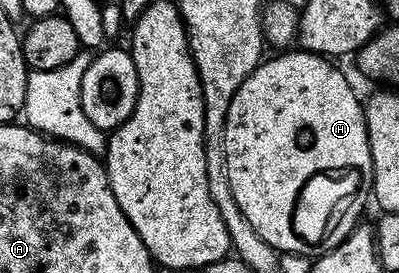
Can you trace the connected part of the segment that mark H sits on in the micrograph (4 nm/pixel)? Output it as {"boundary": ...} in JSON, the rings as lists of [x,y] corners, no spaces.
{"boundary":[[[288,49],[282,53],[272,54],[273,57],[264,58],[259,66],[245,77],[241,89],[233,97],[233,105],[229,105],[229,117],[225,121],[225,161],[227,162],[227,176],[229,177],[229,189],[233,189],[233,201],[237,201],[238,207],[243,210],[245,217],[249,217],[249,225],[257,231],[259,237],[263,238],[269,246],[275,248],[279,253],[288,251],[291,255],[311,255],[318,257],[326,251],[332,251],[342,239],[357,225],[356,220],[343,219],[340,223],[334,223],[331,218],[335,210],[342,205],[346,199],[351,199],[363,187],[363,182],[368,182],[369,177],[374,176],[373,157],[369,145],[369,133],[367,132],[367,113],[364,104],[359,103],[351,83],[334,67],[330,58],[314,55],[312,51],[302,49]]]}

